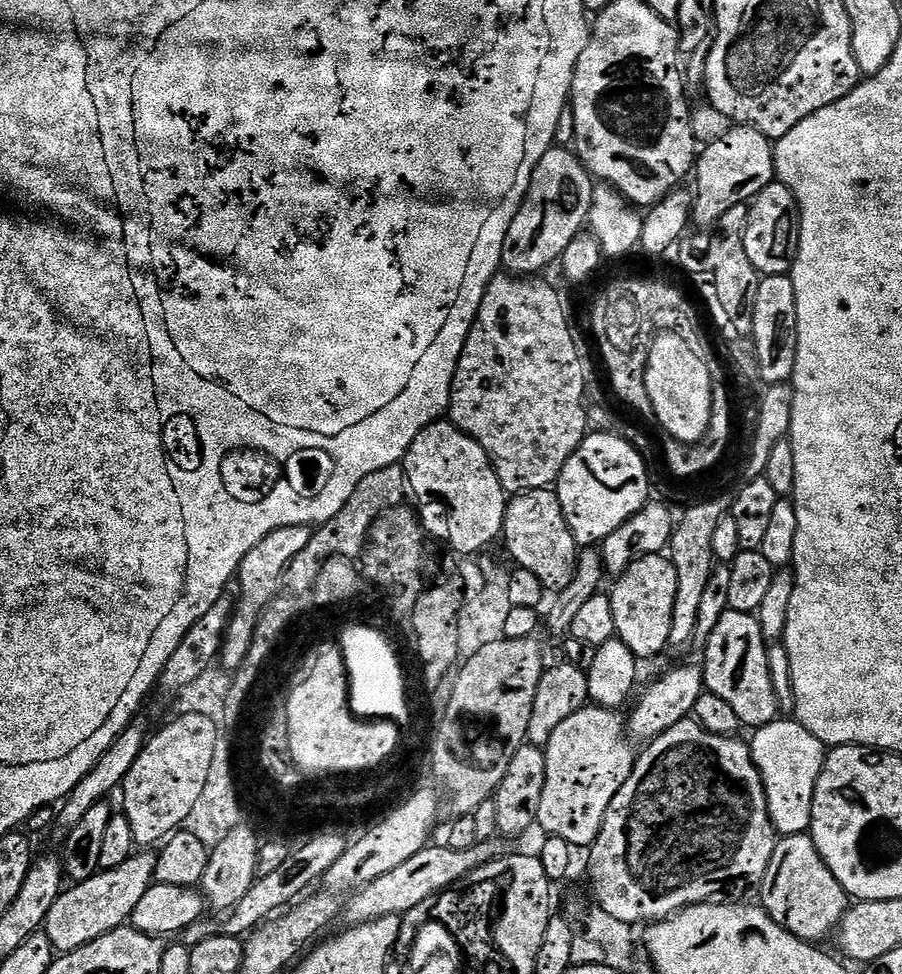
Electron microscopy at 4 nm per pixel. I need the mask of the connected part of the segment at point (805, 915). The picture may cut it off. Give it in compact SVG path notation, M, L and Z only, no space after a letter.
M811 835L802 836L780 836L776 842L776 849L770 858L770 866L766 866L764 880L759 886L758 895L759 903L762 905L768 917L778 926L782 926L790 934L794 934L799 940L809 942L824 942L828 935L835 933L840 927L840 919L848 912L850 907L850 897L848 891L834 878L830 866L818 854L814 846Z

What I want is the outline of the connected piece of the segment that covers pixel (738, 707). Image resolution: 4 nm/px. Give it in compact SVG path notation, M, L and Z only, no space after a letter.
M724 612L703 648L705 689L723 698L734 709L734 714L738 714L745 729L755 730L777 719L774 682L770 682L768 644L760 629L760 621L753 613Z

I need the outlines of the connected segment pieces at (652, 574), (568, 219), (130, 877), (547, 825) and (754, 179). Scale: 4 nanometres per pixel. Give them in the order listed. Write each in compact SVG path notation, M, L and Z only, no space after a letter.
M646 554L638 558L615 581L610 589L614 606L616 636L641 661L668 648L670 618L674 614L674 598L678 598L678 570L664 554Z
M560 146L549 149L538 162L521 208L518 214L514 214L510 228L506 230L505 244L498 256L501 265L517 272L520 278L531 277L528 276L531 272L540 272L551 264L555 265L566 246L581 235L588 223L593 187L594 180L575 151L567 152Z
M137 851L131 855L129 860L122 863L122 866L115 866L113 869L99 871L90 877L88 881L73 883L65 887L61 892L58 902L50 906L50 914L46 918L42 931L49 936L53 948L57 953L73 952L90 942L94 938L102 938L102 934L110 934L110 930L125 927L131 921L134 914L134 906L138 906L139 900L145 896L146 890L151 888L156 880L156 858L157 853Z
M586 706L578 710L578 714L570 714L546 745L546 790L542 790L542 806L538 806L536 823L539 831L548 836L557 836L573 849L587 849L598 838L602 830L602 822L606 818L606 810L610 802L614 802L614 794L622 790L626 778L636 765L637 749L632 749L633 741L626 735L626 720L619 711L610 708Z
M733 126L728 133L722 135L714 142L703 145L698 159L695 161L694 179L696 188L692 198L691 223L697 229L707 230L716 224L730 210L739 204L748 204L768 184L773 183L776 176L776 158L773 141L763 136L757 128L747 126Z

